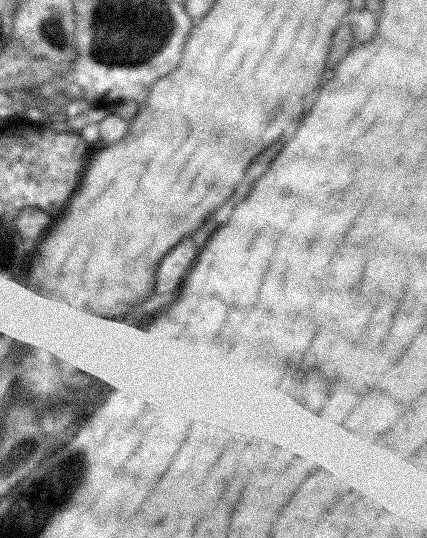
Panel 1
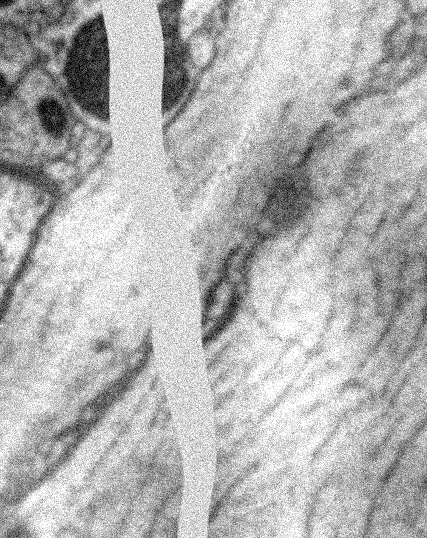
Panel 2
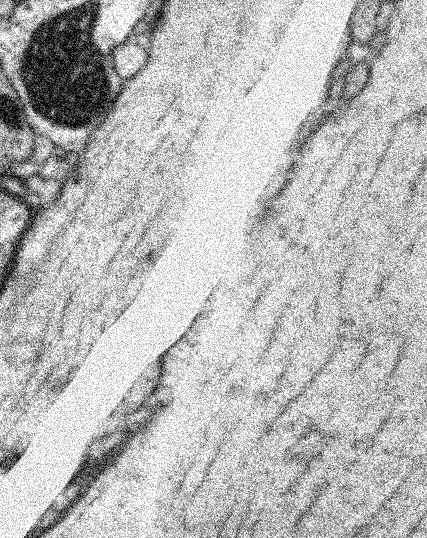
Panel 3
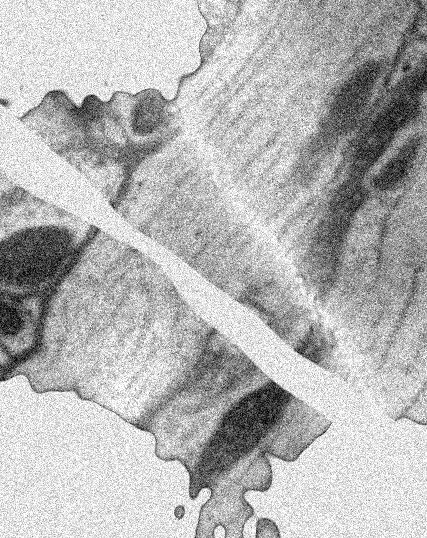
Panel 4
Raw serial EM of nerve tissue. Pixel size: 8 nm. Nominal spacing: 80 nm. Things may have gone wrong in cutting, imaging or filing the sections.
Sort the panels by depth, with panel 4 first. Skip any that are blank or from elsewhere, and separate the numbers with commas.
4, 2, 3, 1

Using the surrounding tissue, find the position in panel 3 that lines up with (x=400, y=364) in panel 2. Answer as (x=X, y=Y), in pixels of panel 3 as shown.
(x=358, y=403)

